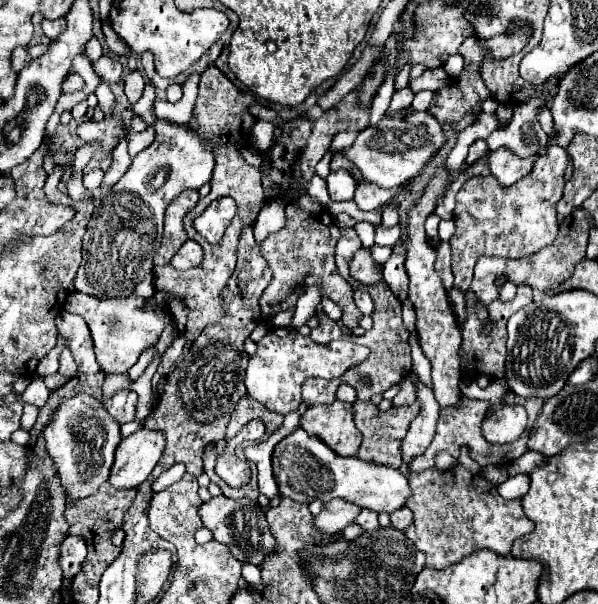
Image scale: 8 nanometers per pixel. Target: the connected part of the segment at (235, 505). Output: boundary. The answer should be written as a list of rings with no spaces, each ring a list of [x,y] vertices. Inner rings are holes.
[[[226,496],[210,498],[200,506],[200,516],[204,526],[214,534],[214,540],[226,544],[238,562],[250,562],[260,566],[268,554],[278,550],[276,540],[266,522],[266,512],[254,500],[248,500],[248,498],[232,500]]]

